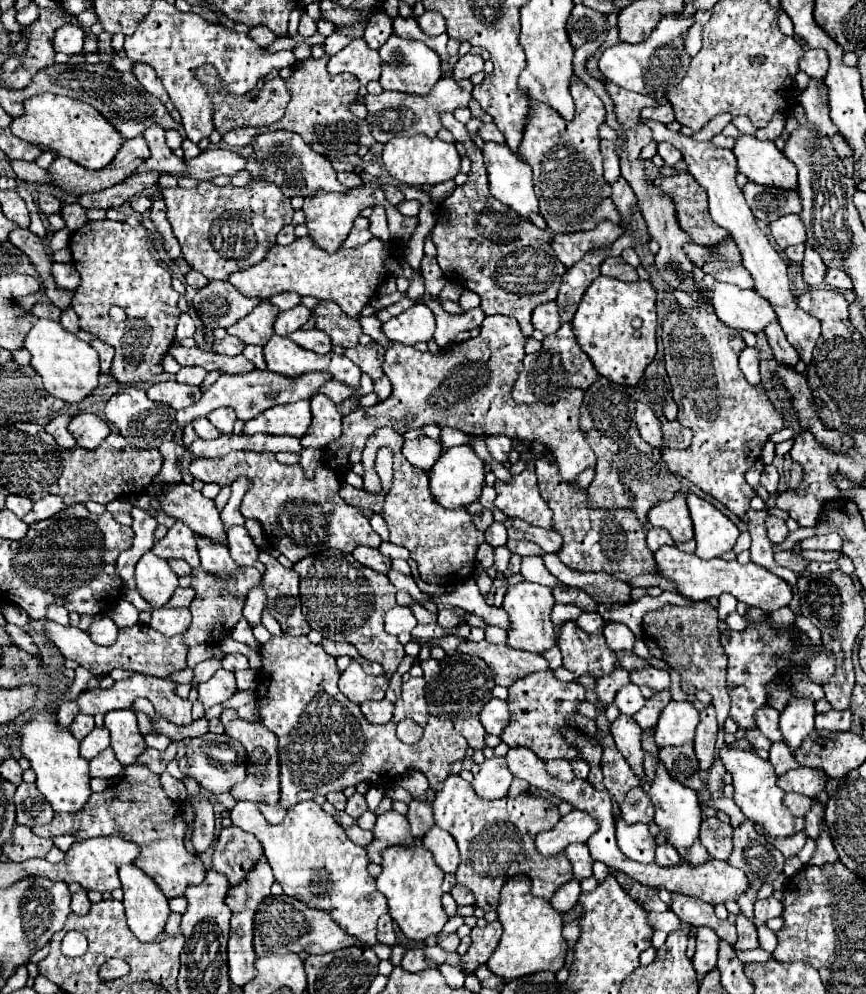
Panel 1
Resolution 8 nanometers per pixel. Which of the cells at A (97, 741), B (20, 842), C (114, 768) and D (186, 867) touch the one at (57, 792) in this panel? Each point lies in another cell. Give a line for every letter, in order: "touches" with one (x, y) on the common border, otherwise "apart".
A: touches (81, 753)
B: apart
C: touches (89, 769)
D: touches (77, 811)

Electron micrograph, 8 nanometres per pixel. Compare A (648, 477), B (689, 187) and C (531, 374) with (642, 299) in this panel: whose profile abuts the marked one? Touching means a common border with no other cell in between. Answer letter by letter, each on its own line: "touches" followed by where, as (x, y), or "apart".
A: touches (611, 381)
B: apart
C: touches (583, 350)

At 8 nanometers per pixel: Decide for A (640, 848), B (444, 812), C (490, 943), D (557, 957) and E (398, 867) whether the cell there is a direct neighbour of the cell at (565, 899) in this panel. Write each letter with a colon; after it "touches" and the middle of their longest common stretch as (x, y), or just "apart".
A: apart
B: touches (559, 887)
C: apart
D: touches (555, 909)
E: apart

